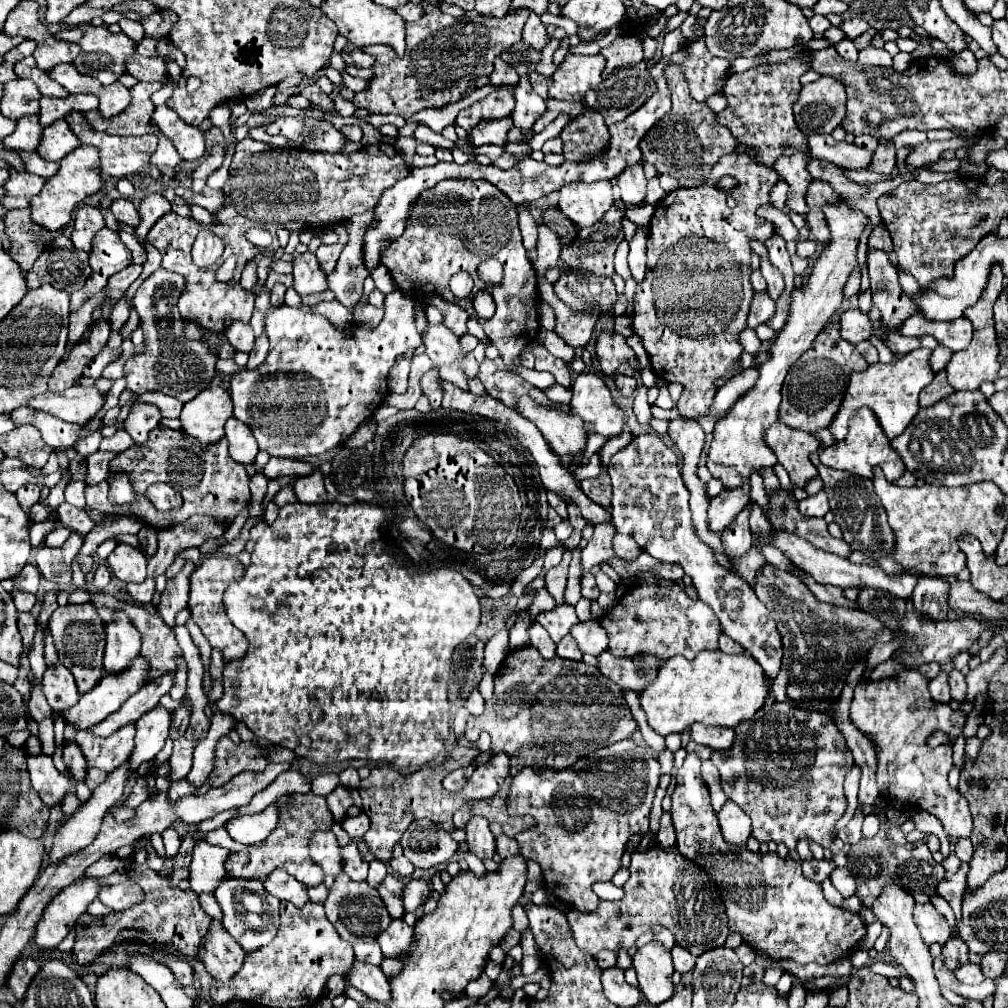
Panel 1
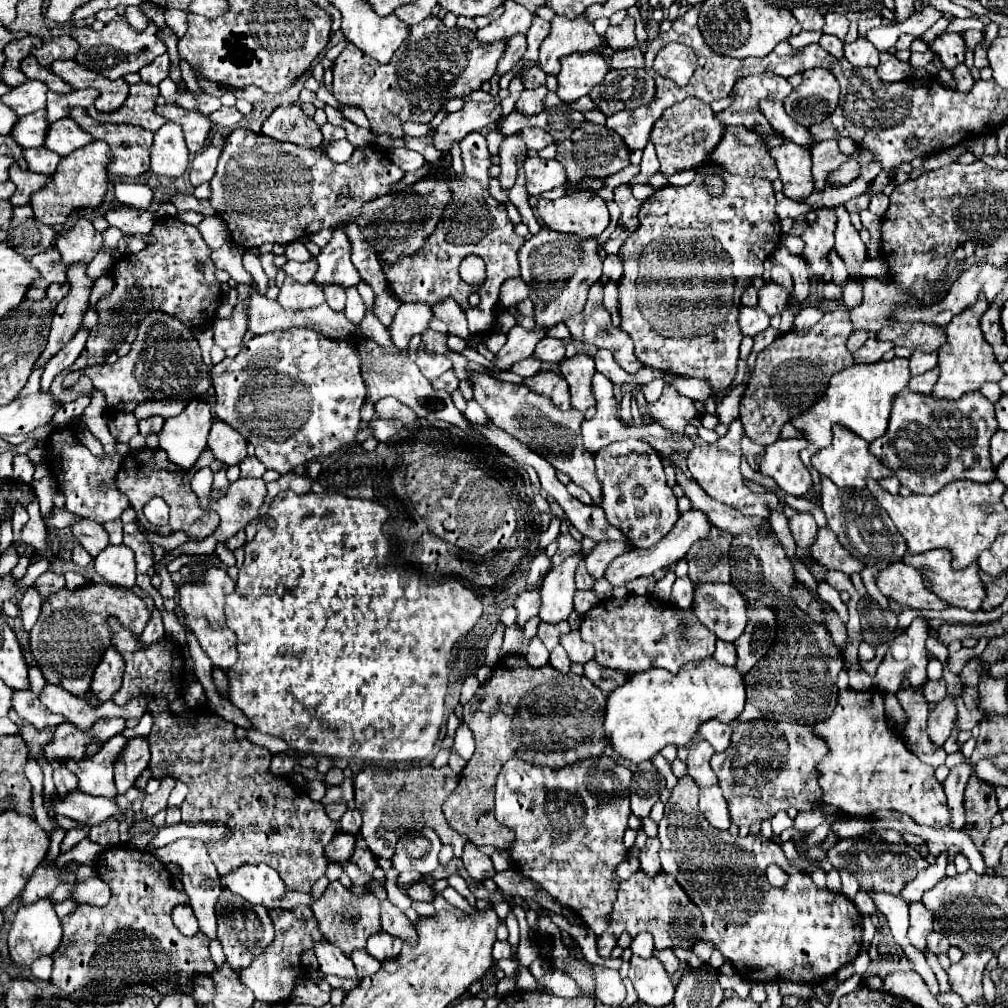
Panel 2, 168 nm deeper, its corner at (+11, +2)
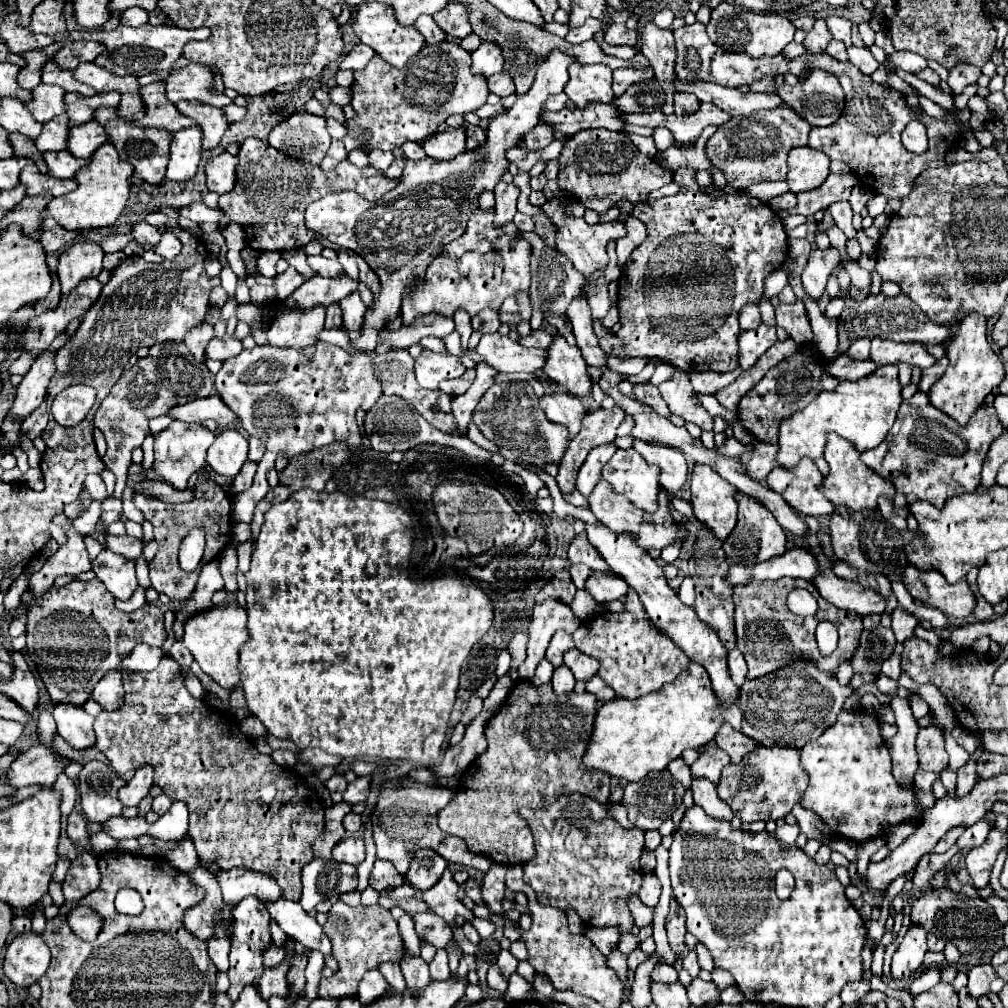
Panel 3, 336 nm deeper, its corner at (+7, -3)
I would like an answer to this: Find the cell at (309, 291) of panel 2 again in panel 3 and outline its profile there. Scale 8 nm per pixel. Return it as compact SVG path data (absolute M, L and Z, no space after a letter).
M319 304L309 312L289 312L289 308L281 308L281 312L275 312L267 338L273 346L297 348L309 358L313 356L313 346L317 344L317 334L323 330L323 326L325 308Z

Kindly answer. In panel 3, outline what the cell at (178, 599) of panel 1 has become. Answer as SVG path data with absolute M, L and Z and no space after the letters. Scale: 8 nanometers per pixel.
M139 644L137 648L133 648L133 652L121 662L119 670L123 672L151 672L157 668L159 660L163 658L163 650L161 648L153 648L147 644Z

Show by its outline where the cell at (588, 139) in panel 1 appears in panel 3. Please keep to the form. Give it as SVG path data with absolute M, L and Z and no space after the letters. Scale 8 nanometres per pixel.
M583 130L569 138L559 156L559 166L559 188L577 196L579 202L599 214L625 200L645 202L653 190L673 180L669 170L663 170L651 158L643 156L623 132L611 130Z

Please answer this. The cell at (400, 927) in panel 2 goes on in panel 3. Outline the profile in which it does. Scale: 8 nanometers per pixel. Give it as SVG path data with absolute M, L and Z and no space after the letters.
M405 948L405 956L401 958L401 970L403 970L403 976L405 976L405 982L407 982L407 988L415 994L417 990L425 988L431 980L431 974L429 974L429 964L421 958L421 956L411 956Z

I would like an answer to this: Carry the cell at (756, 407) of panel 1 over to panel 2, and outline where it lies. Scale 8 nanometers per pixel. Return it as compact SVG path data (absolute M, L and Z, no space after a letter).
M733 421L729 425L729 431L725 437L719 437L715 443L702 443L694 447L691 453L687 455L687 467L691 471L691 477L703 487L703 491L725 503L745 516L760 517L768 520L771 511L777 510L777 500L773 493L755 494L751 493L745 483L743 483L743 477L741 477L741 471L739 471L739 461L741 461L741 441L743 437L743 425L741 421Z

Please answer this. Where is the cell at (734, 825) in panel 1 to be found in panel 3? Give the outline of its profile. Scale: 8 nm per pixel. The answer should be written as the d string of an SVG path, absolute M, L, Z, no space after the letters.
M695 778L691 784L693 800L715 820L733 820L731 808L717 796L717 788L713 782L705 778Z

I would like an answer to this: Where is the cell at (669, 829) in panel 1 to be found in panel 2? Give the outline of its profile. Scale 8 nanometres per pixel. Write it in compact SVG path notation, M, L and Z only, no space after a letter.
M657 837L647 839L645 849L639 853L639 861L641 861L643 873L647 873L651 877L661 871L661 863L659 863L659 855L657 855Z

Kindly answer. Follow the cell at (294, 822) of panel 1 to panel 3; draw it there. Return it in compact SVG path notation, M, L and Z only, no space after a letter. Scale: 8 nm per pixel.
M169 656L163 658L163 664L159 664L157 668L157 676L149 676L145 672L129 672L129 676L123 676L123 686L125 686L125 702L119 710L115 712L101 712L95 720L95 734L97 734L97 748L109 758L111 766L115 772L119 774L125 774L127 770L131 768L139 768L143 764L153 764L155 768L155 784L163 788L163 792L171 798L171 800L185 800L187 806L189 806L189 836L195 844L195 850L197 854L201 856L203 862L217 862L221 866L221 870L231 870L235 866L241 866L241 868L249 868L249 870L257 870L257 872L265 872L265 874L271 874L279 888L281 888L282 896L287 900L293 900L293 902L299 902L301 900L301 868L305 864L309 864L309 860L313 860L313 840L317 840L317 836L321 836L321 832L325 832L325 816L323 816L323 804L317 796L315 790L311 790L309 786L303 784L303 780L295 774L295 772L289 772L281 766L277 766L271 756L265 756L265 754L259 754L253 746L253 740L247 738L235 724L233 724L233 718L229 714L223 714L221 710L215 710L211 706L203 706L201 700L195 700L187 688L185 688L185 682L183 682L183 676L181 676L181 668L175 660L171 660Z

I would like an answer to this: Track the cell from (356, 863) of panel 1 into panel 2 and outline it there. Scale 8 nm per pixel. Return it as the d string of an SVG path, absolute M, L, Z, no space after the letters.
M357 847L351 861L357 863L357 867L365 873L373 873L377 869L377 859L375 859L373 851L369 851L367 847Z

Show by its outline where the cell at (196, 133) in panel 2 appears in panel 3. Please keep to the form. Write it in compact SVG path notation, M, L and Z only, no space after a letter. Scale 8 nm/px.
M185 100L175 106L183 116L191 118L201 128L203 150L213 150L221 142L225 130L229 128L221 108L215 108L209 104L197 104L197 100Z

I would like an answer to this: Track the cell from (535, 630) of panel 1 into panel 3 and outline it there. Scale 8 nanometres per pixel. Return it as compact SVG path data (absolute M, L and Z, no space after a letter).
M541 660L541 664L537 666L537 670L535 670L535 676L531 678L531 684L533 686L541 686L541 684L547 684L547 682L551 682L551 674L553 674L553 666L549 664L549 660Z

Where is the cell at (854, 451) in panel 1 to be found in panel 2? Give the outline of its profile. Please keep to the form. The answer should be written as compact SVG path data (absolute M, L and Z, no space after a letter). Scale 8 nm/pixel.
M841 425L833 427L833 443L829 447L821 449L819 455L815 453L811 457L811 465L813 465L813 469L819 471L819 475L831 479L839 489L849 489L849 487L863 489L867 477L873 477L879 481L879 479L893 475L893 471L889 471L877 457L869 455L869 443L867 441L859 439L857 435L853 435L853 431L849 431L847 427L841 427Z

